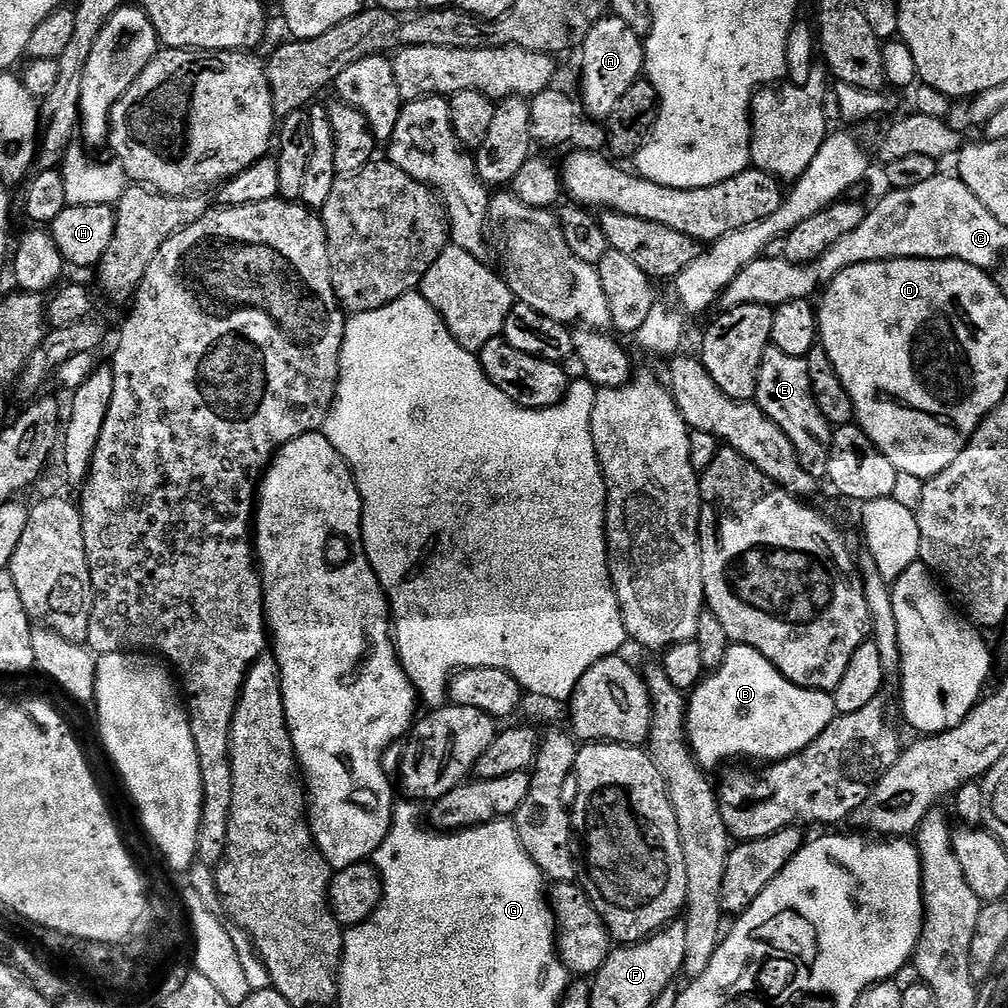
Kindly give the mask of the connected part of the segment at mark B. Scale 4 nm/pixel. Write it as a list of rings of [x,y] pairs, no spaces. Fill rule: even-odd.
[[[729,643],[725,660],[720,668],[691,689],[688,701],[688,743],[699,761],[700,767],[713,770],[727,762],[731,756],[753,756],[760,762],[785,760],[800,752],[814,738],[818,738],[837,716],[835,699],[827,692],[815,692],[813,688],[803,688],[790,682],[758,650],[745,644]]]

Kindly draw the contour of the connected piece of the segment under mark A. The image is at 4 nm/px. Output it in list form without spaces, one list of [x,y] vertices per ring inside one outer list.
[[[614,15],[604,16],[602,19],[588,31],[588,35],[582,41],[584,53],[580,56],[580,92],[579,99],[582,101],[582,107],[589,117],[592,116],[600,122],[607,121],[610,114],[614,114],[614,106],[618,106],[618,101],[634,82],[641,79],[644,70],[644,40],[622,22],[622,18]]]

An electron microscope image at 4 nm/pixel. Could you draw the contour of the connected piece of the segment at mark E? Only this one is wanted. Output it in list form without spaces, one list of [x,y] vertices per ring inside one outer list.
[[[769,347],[762,358],[762,366],[758,370],[758,386],[756,387],[755,403],[760,405],[761,410],[775,423],[779,424],[780,429],[792,439],[792,444],[800,453],[800,458],[804,462],[804,467],[813,474],[824,474],[828,471],[828,454],[832,442],[833,425],[829,424],[814,394],[812,393],[812,382],[808,373],[808,361],[802,356],[791,356],[782,354],[782,350]]]

